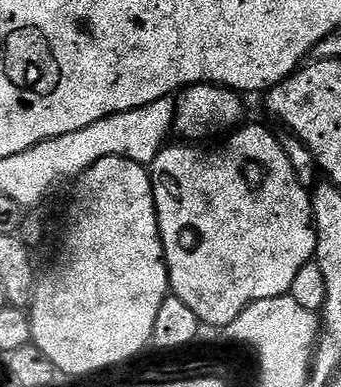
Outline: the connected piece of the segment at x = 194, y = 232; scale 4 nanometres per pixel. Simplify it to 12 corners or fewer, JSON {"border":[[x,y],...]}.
{"border":[[245,123],[149,169],[172,296],[205,327],[317,313],[310,190]]}

